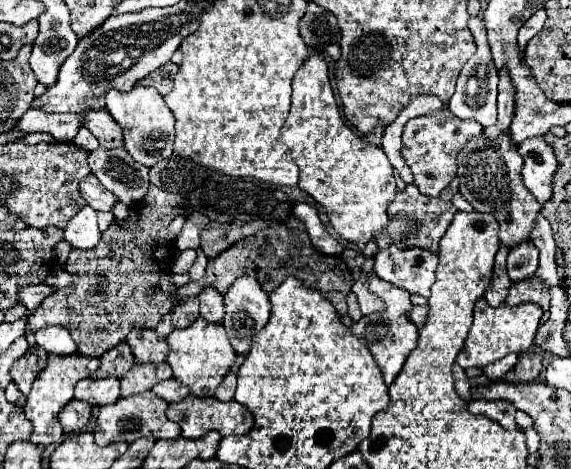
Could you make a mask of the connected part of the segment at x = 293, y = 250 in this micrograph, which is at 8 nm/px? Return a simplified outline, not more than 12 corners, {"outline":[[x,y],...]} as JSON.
{"outline":[[273,222],[216,258],[175,304],[243,274],[273,292],[287,276],[317,288],[341,316],[355,282],[341,256]]}

